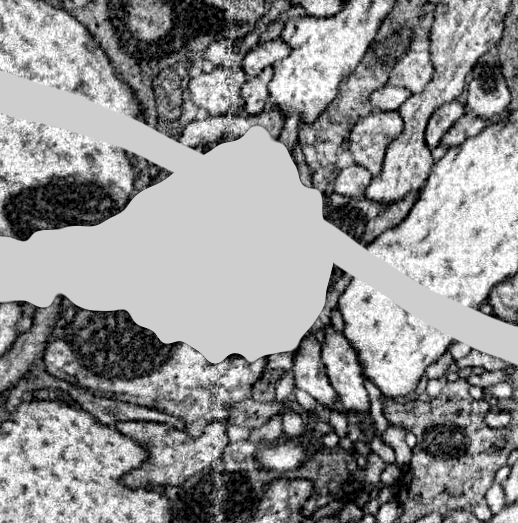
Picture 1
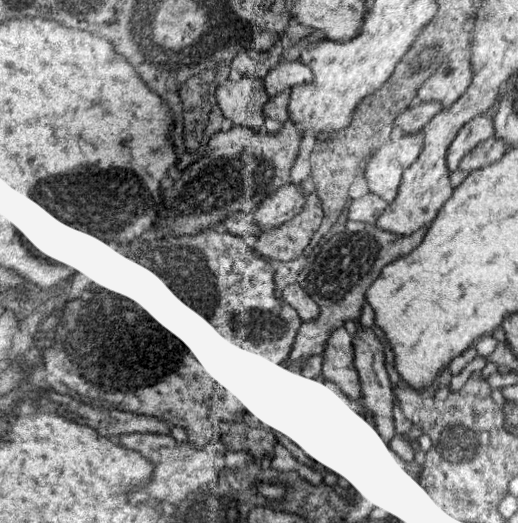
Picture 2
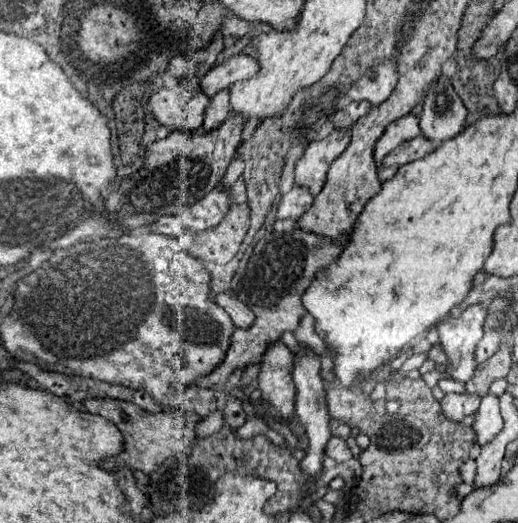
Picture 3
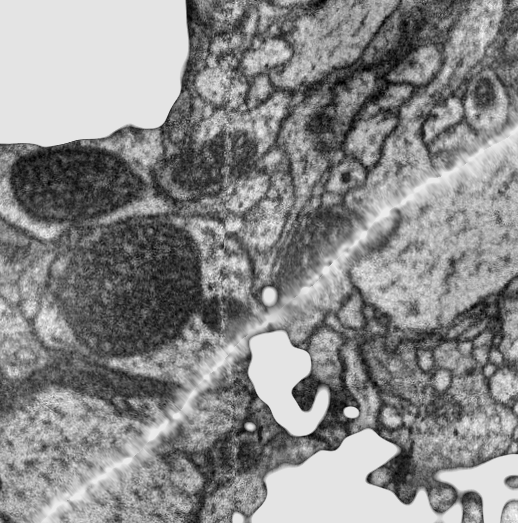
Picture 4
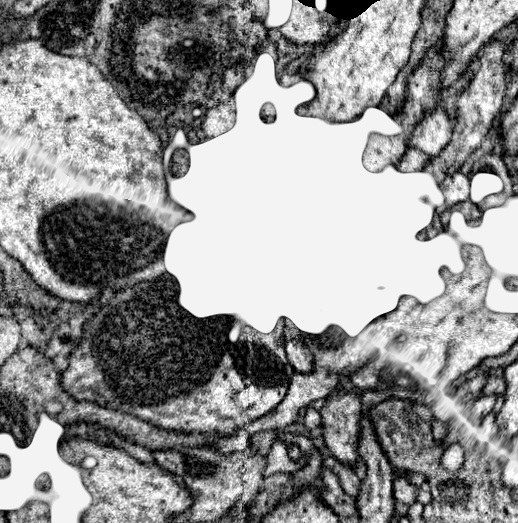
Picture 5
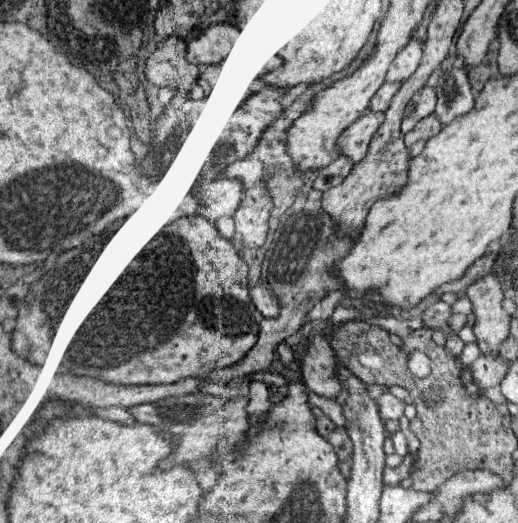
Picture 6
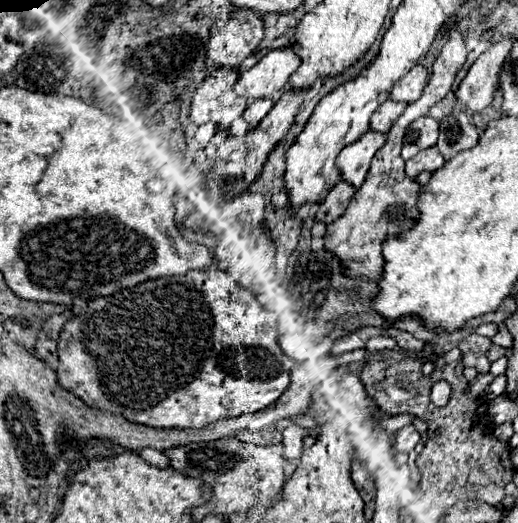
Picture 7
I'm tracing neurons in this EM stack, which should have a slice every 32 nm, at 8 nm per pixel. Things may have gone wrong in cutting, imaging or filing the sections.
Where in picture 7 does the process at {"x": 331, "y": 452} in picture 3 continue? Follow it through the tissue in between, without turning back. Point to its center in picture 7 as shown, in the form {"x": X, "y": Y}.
{"x": 406, "y": 439}

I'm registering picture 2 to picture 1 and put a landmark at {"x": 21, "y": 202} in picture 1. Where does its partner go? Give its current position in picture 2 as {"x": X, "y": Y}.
{"x": 46, "y": 188}

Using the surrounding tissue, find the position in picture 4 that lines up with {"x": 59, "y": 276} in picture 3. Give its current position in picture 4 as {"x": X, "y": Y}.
{"x": 98, "y": 255}

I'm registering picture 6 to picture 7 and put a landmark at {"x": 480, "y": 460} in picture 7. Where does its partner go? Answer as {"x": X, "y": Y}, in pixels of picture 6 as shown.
{"x": 481, "y": 427}

